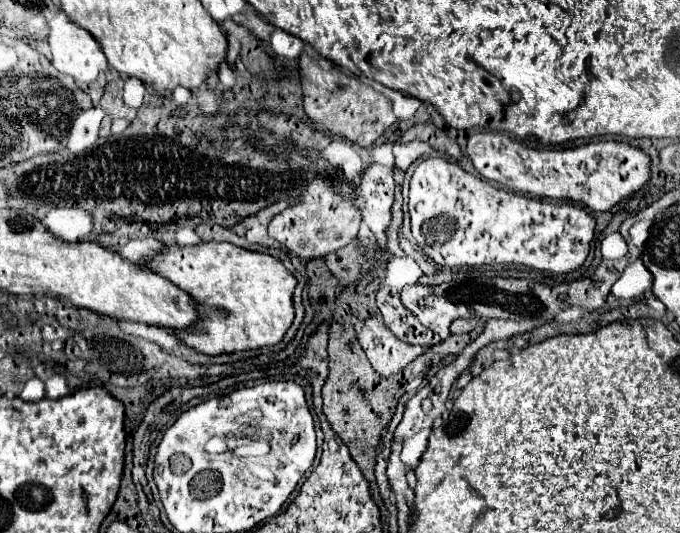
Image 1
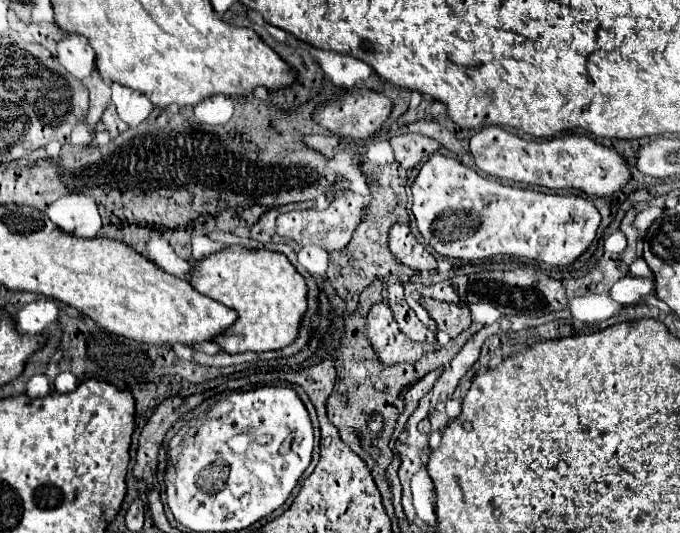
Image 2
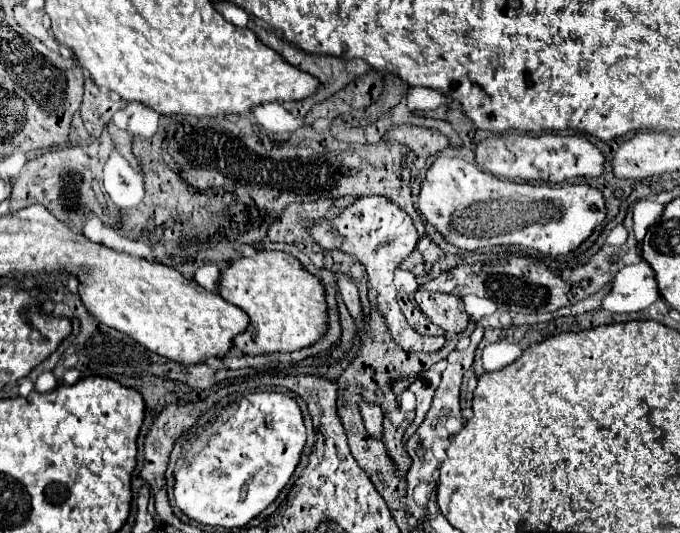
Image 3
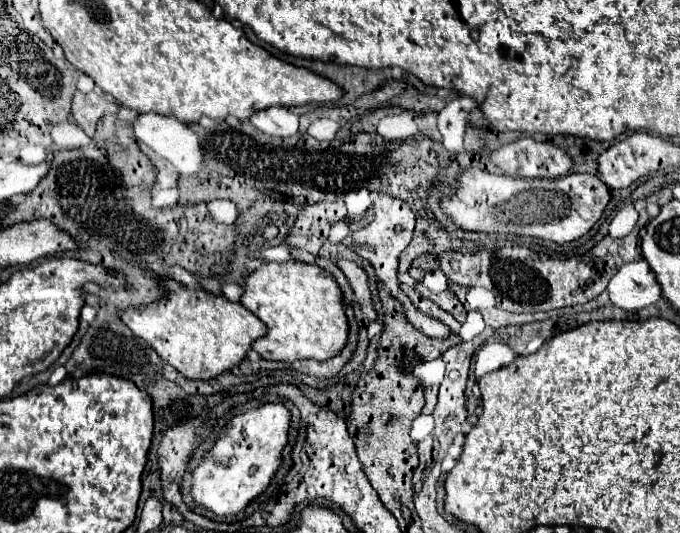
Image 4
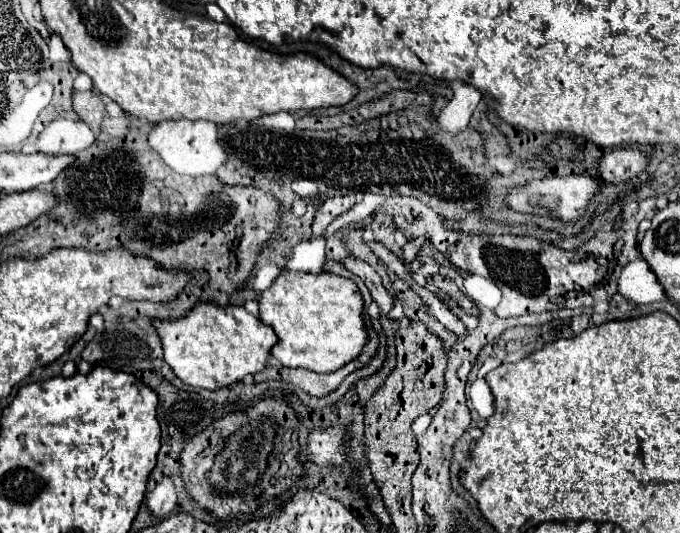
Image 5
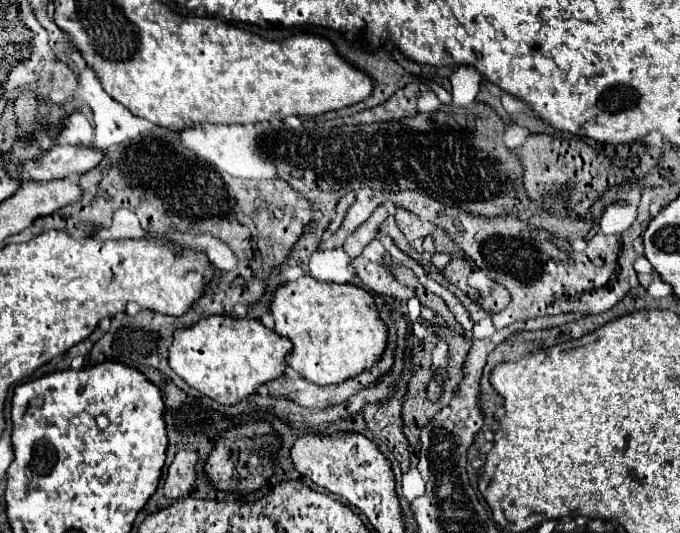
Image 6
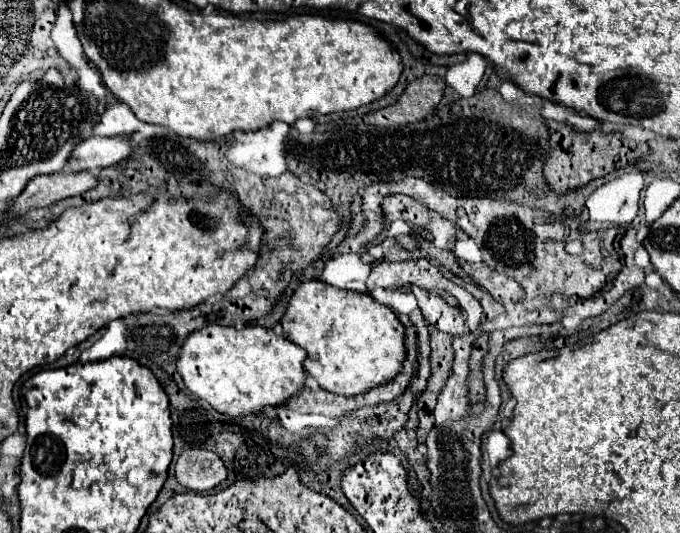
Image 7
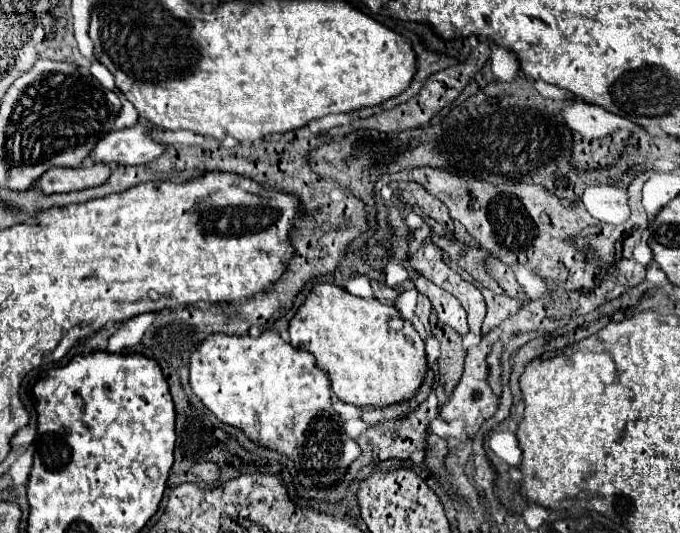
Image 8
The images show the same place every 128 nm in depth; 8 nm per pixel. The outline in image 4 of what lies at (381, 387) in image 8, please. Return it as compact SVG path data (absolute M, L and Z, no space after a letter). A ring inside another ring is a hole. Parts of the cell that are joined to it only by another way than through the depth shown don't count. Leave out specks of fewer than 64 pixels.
M264 262L264 264L260 264L258 270L252 270L244 278L240 304L244 308L252 310L254 316L258 316L268 328L266 336L262 336L252 346L252 350L256 350L266 360L286 360L286 362L294 362L298 358L326 360L342 350L346 336L348 336L348 322L346 322L346 314L342 310L340 288L332 274L328 274L326 270L312 266L312 264L304 264L304 262L284 262L284 264Z

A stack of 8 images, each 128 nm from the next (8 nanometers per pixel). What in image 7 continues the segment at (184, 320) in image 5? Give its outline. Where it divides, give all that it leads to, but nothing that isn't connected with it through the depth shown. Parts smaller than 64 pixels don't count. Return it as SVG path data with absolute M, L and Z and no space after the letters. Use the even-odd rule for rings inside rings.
M208 324L206 328L188 334L188 338L180 348L180 358L176 358L176 370L192 394L206 400L214 410L234 418L250 412L260 412L266 406L284 404L290 396L294 396L304 386L304 376L306 376L302 368L304 358L306 352L300 346L278 336L270 328L244 326L242 330L236 330L234 326Z

